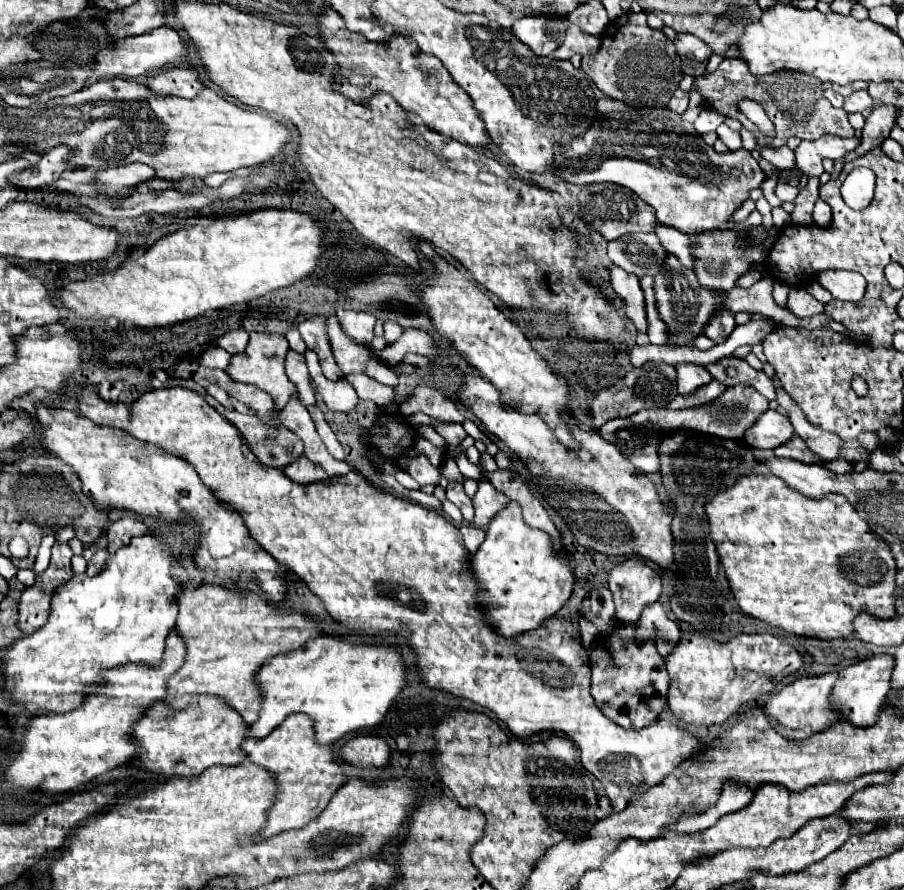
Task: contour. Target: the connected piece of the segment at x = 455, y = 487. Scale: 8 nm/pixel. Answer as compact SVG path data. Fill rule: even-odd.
M449 481L449 485L447 485L445 491L447 491L447 499L453 501L453 503L461 509L463 517L467 517L469 523L471 523L471 521L473 521L473 503L471 503L471 499L465 495L465 491L463 491L463 483Z

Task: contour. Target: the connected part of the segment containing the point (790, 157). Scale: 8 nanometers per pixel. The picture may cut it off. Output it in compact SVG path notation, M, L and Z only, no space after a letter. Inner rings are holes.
M783 145L779 149L765 149L765 147L761 147L759 153L769 163L775 163L775 167L781 167L781 169L789 169L795 163L795 153L787 145Z

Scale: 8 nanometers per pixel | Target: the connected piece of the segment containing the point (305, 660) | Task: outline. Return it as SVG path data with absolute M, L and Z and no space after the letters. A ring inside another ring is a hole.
M315 637L295 651L289 651L285 655L275 655L273 659L269 659L269 663L265 663L255 675L255 683L263 695L263 703L261 703L259 719L249 727L247 737L259 741L267 737L277 725L281 725L287 715L305 713L309 719L313 719L317 743L331 745L339 737L347 735L349 731L375 727L383 721L391 703L405 687L405 667L399 663L399 653L393 647L377 645L377 643L353 645L333 637Z

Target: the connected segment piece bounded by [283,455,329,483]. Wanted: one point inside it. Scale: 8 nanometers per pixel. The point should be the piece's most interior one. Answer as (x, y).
(303, 471)

